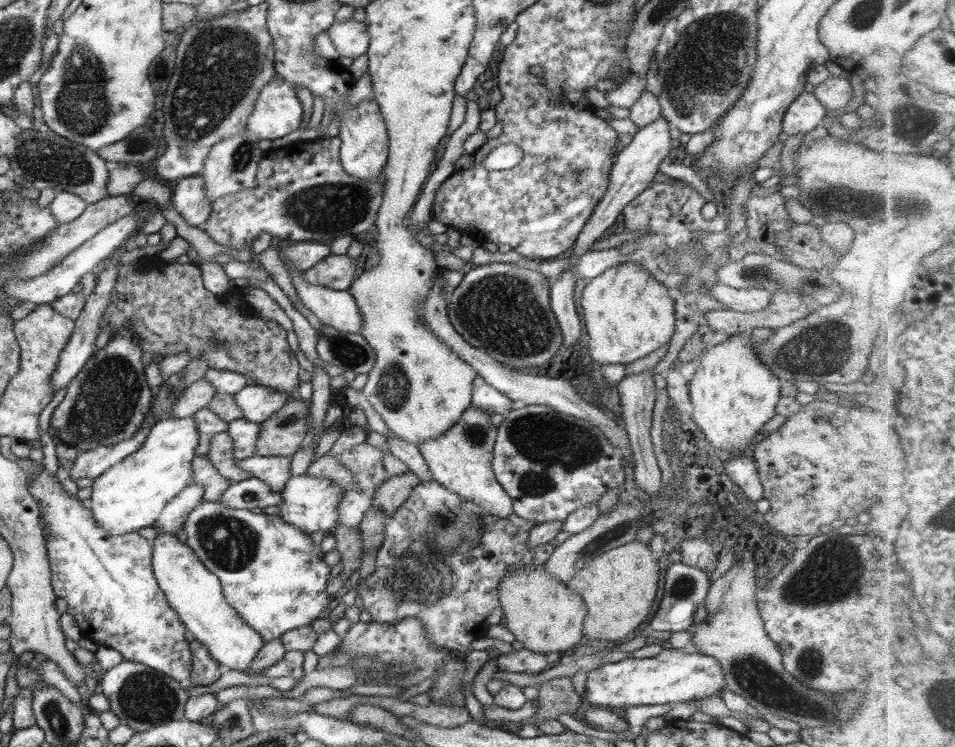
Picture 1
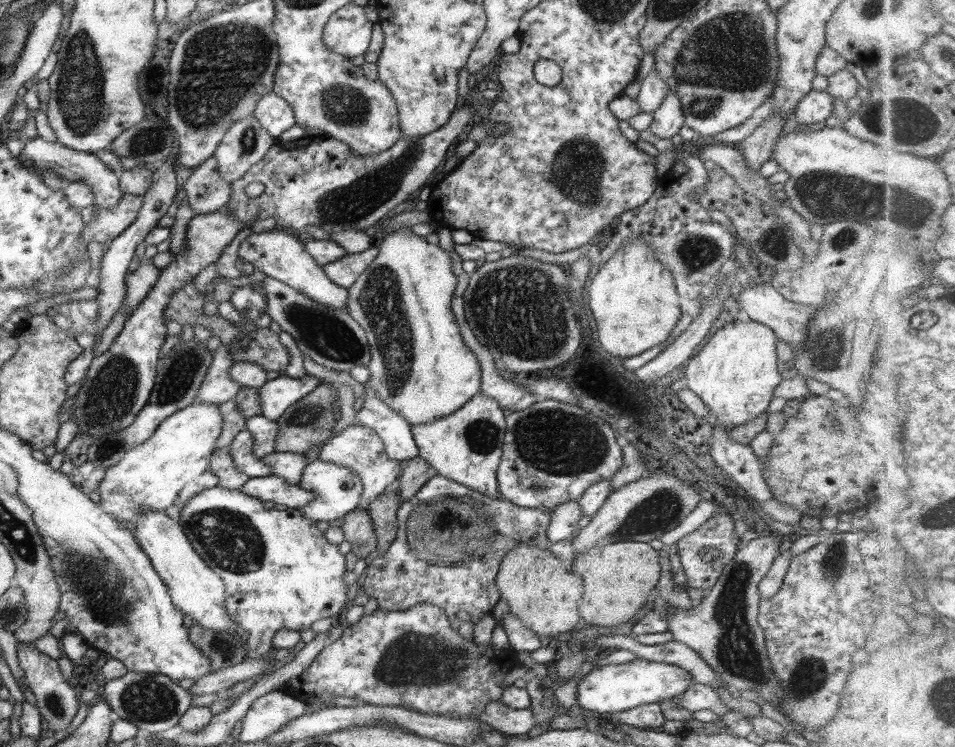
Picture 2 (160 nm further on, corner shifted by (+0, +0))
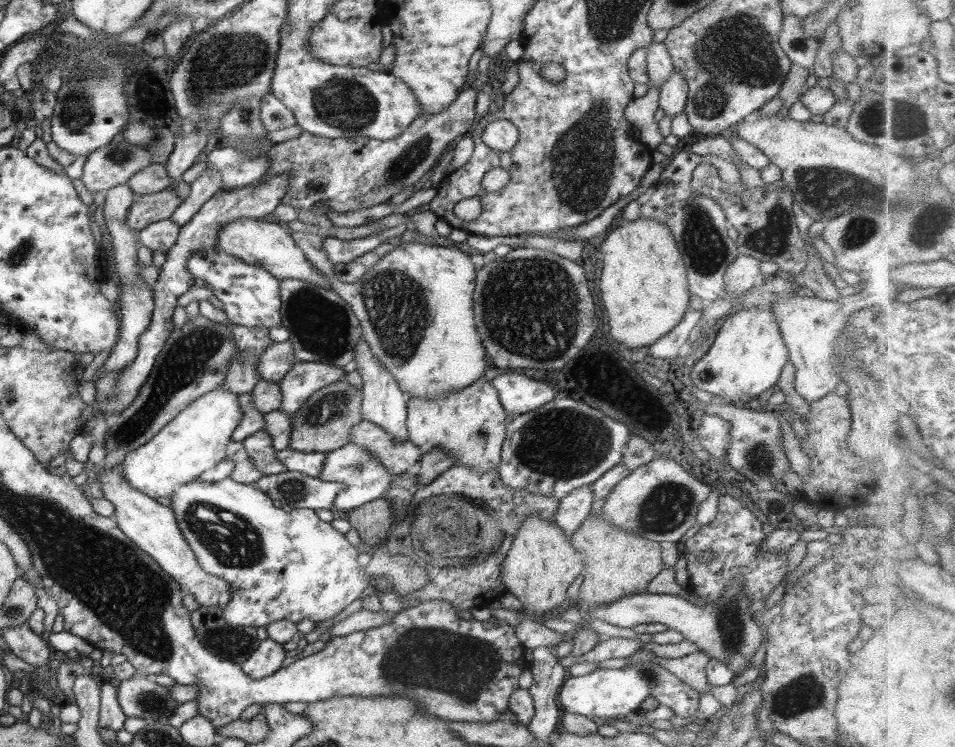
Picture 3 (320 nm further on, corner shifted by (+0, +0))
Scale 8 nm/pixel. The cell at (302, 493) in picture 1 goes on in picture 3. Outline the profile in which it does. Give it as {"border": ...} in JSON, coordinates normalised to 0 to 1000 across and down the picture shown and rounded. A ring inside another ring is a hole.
{"border":[[[364,593],[357,597],[355,602],[341,608],[341,617],[335,640],[343,645],[360,648],[361,655],[352,663],[350,677],[354,683],[364,685],[388,669],[402,668],[408,656],[412,635],[396,613],[392,613],[385,602],[381,602],[380,597]]]}

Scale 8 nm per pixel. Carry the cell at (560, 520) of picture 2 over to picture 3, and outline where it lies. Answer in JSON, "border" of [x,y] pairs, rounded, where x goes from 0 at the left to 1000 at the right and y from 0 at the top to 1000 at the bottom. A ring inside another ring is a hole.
{"border":[[[620,649],[606,651],[585,669],[585,681],[578,696],[582,697],[596,719],[619,688],[620,672],[623,669],[620,652]]]}

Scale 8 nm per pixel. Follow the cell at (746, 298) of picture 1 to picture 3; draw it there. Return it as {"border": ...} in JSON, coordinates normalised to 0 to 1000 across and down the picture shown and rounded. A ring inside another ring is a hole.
{"border":[[[899,376],[899,391],[881,398],[880,402],[862,402],[846,392],[839,392],[816,396],[806,404],[806,415],[813,423],[813,434],[826,469],[826,485],[834,493],[832,523],[840,530],[842,539],[850,541],[873,526],[873,519],[881,511],[881,503],[870,493],[870,477],[874,469],[872,461],[885,444],[888,426],[904,412],[916,410],[921,396],[921,390],[912,376]]]}

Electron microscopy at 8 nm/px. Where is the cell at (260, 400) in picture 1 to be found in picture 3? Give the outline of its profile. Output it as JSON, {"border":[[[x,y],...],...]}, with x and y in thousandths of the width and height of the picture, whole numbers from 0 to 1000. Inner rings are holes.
{"border":[[[310,482],[302,501],[291,511],[295,523],[292,548],[299,554],[308,554],[327,527],[355,510],[360,501],[360,494],[349,485]]]}

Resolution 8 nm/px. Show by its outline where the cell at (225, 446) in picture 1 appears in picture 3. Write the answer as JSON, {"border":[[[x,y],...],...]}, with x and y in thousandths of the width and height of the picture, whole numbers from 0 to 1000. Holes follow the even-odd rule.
{"border":[[[279,577],[268,578],[254,588],[255,602],[264,621],[276,636],[293,635],[301,629],[301,624],[289,613],[285,584]]]}

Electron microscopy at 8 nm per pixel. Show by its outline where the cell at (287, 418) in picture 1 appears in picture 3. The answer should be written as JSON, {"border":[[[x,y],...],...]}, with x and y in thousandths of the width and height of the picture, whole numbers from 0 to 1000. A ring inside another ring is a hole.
{"border":[[[356,507],[331,523],[308,554],[305,556],[307,574],[303,598],[315,605],[339,605],[355,602],[365,593],[368,576],[380,561],[378,553],[379,523],[363,507]]]}

